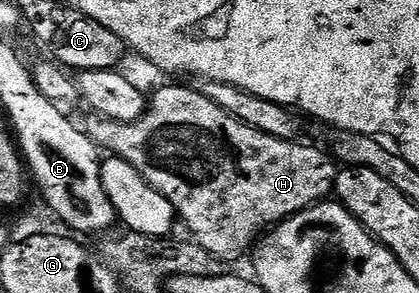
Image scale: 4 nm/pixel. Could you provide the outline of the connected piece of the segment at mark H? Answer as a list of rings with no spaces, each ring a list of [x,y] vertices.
[[[186,86],[160,87],[154,98],[152,94],[140,120],[113,122],[110,118],[90,116],[84,129],[95,146],[110,150],[106,152],[132,164],[146,183],[172,204],[181,225],[183,222],[194,233],[193,241],[227,264],[233,263],[233,258],[240,257],[246,249],[249,251],[279,222],[329,199],[334,194],[334,181],[340,169],[323,147],[322,151],[318,146],[305,146],[302,140],[289,142],[268,136],[236,120],[196,88],[189,90]]]

